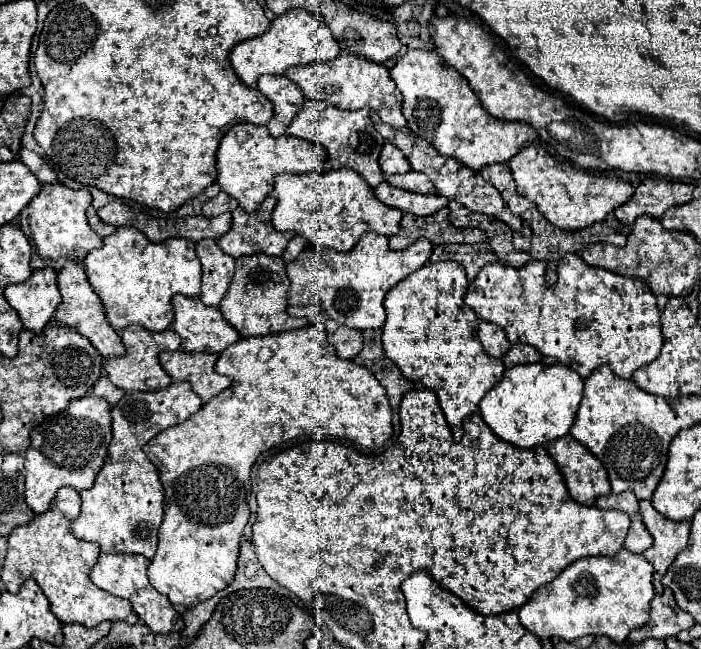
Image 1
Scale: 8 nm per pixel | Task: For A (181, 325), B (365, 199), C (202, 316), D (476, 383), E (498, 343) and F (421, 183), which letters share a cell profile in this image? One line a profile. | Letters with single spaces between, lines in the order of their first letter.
A C
B
D
E
F

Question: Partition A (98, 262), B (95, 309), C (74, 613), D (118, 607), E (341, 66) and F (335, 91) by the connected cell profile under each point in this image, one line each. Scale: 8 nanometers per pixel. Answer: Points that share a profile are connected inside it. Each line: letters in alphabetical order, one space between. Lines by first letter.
A
B
C D
E F

